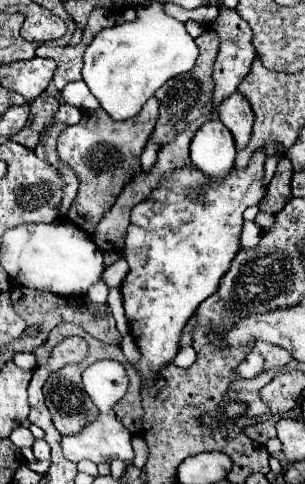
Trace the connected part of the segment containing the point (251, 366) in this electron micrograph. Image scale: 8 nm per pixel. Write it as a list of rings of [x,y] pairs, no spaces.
[[[252,351],[252,353],[248,353],[244,363],[240,363],[240,367],[236,371],[238,371],[240,377],[252,379],[252,377],[256,377],[264,371],[264,357],[258,351]]]

